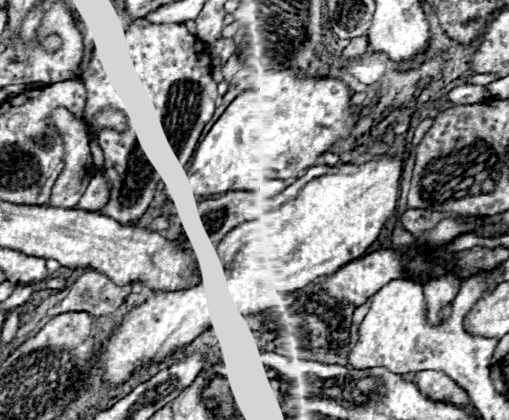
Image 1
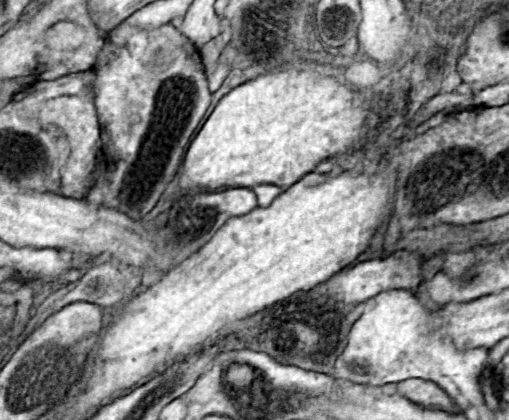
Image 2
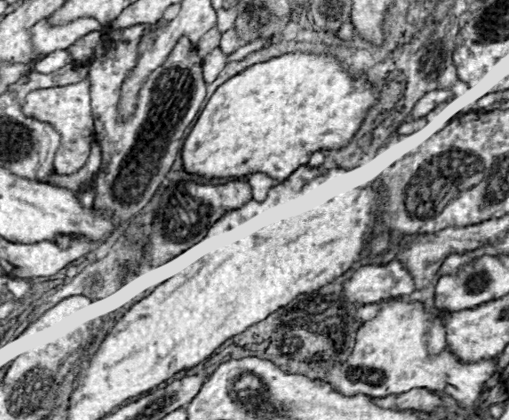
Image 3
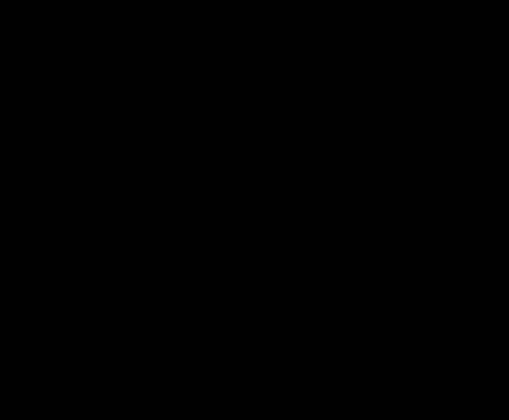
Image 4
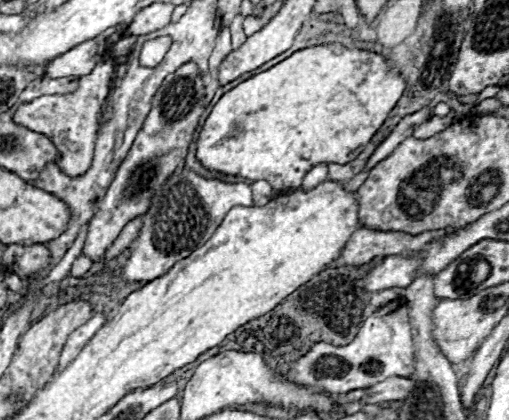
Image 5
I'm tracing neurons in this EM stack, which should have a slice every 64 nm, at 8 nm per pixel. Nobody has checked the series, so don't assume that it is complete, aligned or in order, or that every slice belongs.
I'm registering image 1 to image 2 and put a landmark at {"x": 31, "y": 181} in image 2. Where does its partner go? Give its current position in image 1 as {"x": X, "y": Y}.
{"x": 21, "y": 189}

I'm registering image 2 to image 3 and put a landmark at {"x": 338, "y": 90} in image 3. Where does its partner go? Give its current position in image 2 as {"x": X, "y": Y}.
{"x": 344, "y": 100}

